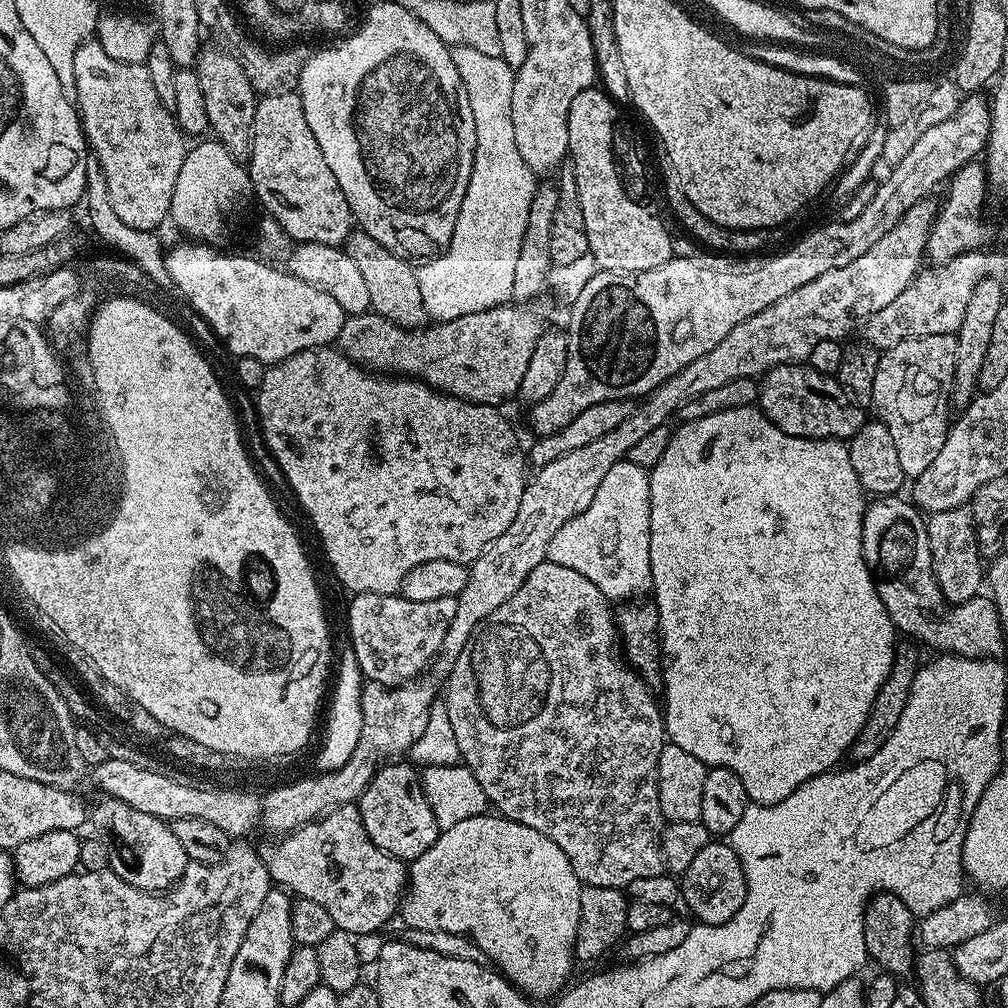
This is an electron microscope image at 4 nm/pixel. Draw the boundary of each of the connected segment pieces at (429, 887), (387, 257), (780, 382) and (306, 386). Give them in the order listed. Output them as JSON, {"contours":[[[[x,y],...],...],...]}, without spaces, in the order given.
{"contours":[[[[485,814],[466,818],[462,822],[454,822],[441,831],[440,837],[434,842],[434,846],[430,846],[430,850],[426,850],[426,854],[422,854],[418,859],[411,861],[408,868],[408,883],[400,902],[398,916],[399,919],[405,920],[405,925],[408,928],[430,930],[431,932],[446,930],[450,934],[462,934],[470,937],[515,988],[519,988],[525,996],[533,1001],[539,1002],[539,1000],[546,999],[547,996],[553,995],[552,997],[555,997],[569,983],[568,975],[572,972],[576,951],[581,887],[579,878],[576,877],[570,866],[570,858],[566,858],[566,854],[562,854],[562,850],[558,850],[558,846],[554,846],[554,842],[550,842],[550,838],[546,838],[546,834],[538,834],[538,830],[530,830],[530,826],[522,826],[518,822],[508,820],[499,814]]],[[[363,230],[352,231],[344,239],[342,247],[346,254],[350,254],[350,258],[354,258],[355,265],[366,281],[371,311],[403,328],[420,330],[429,323],[430,317],[422,302],[422,290],[418,290],[416,268],[409,261],[386,250],[382,242],[370,238],[370,234],[366,234]]],[[[804,362],[779,364],[765,372],[758,384],[758,408],[786,434],[810,440],[852,439],[866,419],[865,409],[853,404],[836,379],[824,376]]],[[[325,346],[323,348],[307,348],[298,354],[294,354],[285,360],[277,360],[265,371],[262,382],[256,396],[256,408],[260,411],[260,428],[264,431],[264,440],[268,443],[268,448],[272,451],[272,456],[276,459],[278,467],[284,471],[284,476],[288,479],[288,484],[292,487],[292,492],[296,495],[298,503],[304,507],[304,512],[308,515],[310,523],[316,527],[316,532],[320,535],[320,544],[324,547],[324,556],[328,559],[328,564],[332,567],[332,572],[336,575],[336,580],[344,588],[349,588],[349,593],[369,592],[370,594],[382,594],[383,596],[395,596],[399,593],[402,582],[406,578],[406,574],[410,574],[410,570],[414,570],[414,566],[422,566],[422,562],[434,562],[435,560],[445,560],[446,562],[458,562],[459,564],[468,566],[472,561],[480,557],[480,555],[488,549],[498,538],[502,538],[502,534],[506,534],[506,526],[510,526],[510,522],[514,522],[514,514],[518,514],[518,506],[522,502],[522,494],[526,483],[526,475],[524,476],[524,468],[526,469],[526,452],[522,447],[520,449],[520,440],[516,437],[516,432],[512,429],[512,424],[506,417],[500,413],[499,407],[491,404],[475,404],[469,400],[465,400],[459,396],[449,396],[445,393],[436,391],[429,384],[422,384],[419,380],[411,378],[393,378],[388,374],[377,374],[370,372],[366,368],[353,364],[351,358],[345,356],[336,346]]]]}

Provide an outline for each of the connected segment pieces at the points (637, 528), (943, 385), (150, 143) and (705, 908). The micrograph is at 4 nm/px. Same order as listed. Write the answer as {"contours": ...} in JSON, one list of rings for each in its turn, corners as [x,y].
{"contours":[[[[625,458],[606,470],[606,478],[594,494],[594,502],[550,538],[548,559],[558,566],[578,570],[612,602],[635,597],[639,588],[647,589],[650,570],[650,482],[648,472]]],[[[930,334],[929,336],[919,336],[913,340],[903,340],[902,342],[898,342],[898,346],[887,349],[880,357],[880,361],[878,362],[878,374],[874,374],[874,390],[872,391],[871,407],[873,409],[876,408],[875,415],[888,427],[891,436],[894,438],[894,446],[898,449],[898,459],[902,465],[905,477],[915,478],[922,474],[924,470],[929,469],[930,462],[934,461],[934,458],[937,458],[938,452],[942,450],[943,443],[946,442],[950,425],[950,416],[948,418],[948,412],[950,413],[950,397],[952,395],[955,357],[956,338],[953,334]]],[[[89,38],[78,46],[78,54],[74,54],[74,78],[76,79],[76,99],[74,101],[79,113],[80,122],[84,129],[84,138],[88,142],[90,152],[97,156],[101,163],[102,172],[105,174],[106,187],[109,190],[110,204],[122,221],[136,230],[153,231],[159,229],[159,224],[163,220],[169,219],[172,211],[172,195],[174,194],[174,182],[178,182],[178,170],[182,170],[182,162],[186,155],[186,137],[181,132],[180,127],[176,125],[176,117],[163,105],[158,98],[158,93],[154,90],[154,85],[150,80],[150,74],[147,73],[144,64],[127,64],[118,62],[102,50],[102,46],[95,39]]],[[[709,842],[698,850],[694,862],[686,866],[680,880],[680,894],[683,903],[688,903],[695,919],[702,924],[725,924],[746,902],[746,874],[738,854],[728,842]]]]}

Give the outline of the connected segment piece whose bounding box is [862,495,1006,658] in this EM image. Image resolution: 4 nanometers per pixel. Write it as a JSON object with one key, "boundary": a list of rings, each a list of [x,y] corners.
{"boundary":[[[899,495],[873,499],[864,509],[862,534],[864,559],[879,573],[876,589],[897,633],[905,632],[913,636],[908,638],[921,640],[940,654],[1003,657],[1006,633],[1000,628],[995,602],[981,594],[961,604],[945,606],[944,595],[934,578],[925,517],[914,503],[900,499]]]}

